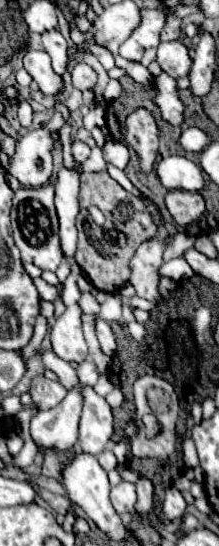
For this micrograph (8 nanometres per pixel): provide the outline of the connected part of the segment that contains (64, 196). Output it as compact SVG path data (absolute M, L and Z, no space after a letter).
M75 167L59 169L55 181L55 207L59 215L59 235L65 255L75 255L77 229L75 217L79 215L79 171Z

